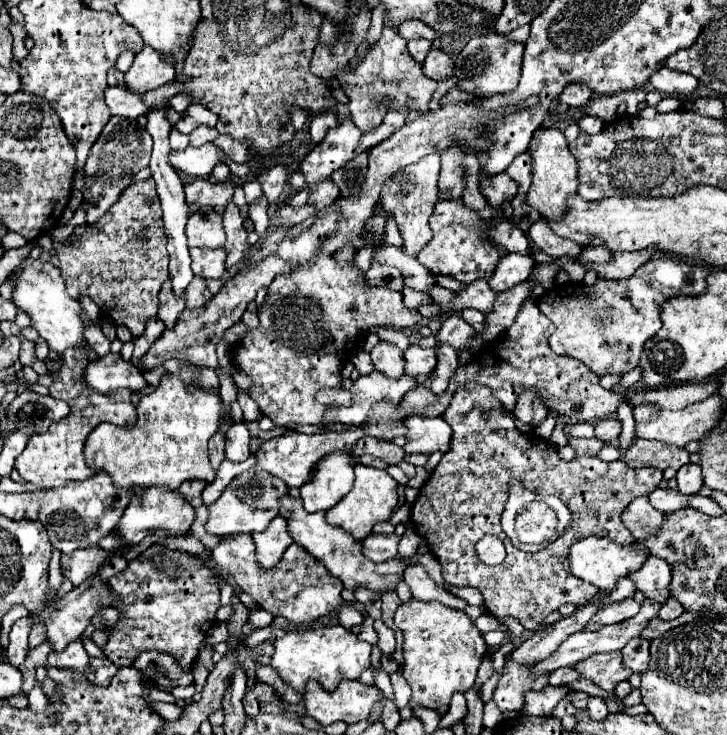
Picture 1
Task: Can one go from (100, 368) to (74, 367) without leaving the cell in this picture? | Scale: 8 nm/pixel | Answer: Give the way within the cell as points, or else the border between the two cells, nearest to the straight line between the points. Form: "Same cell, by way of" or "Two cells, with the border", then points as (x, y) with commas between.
Two cells, with the border (89, 361), (83, 375), (83, 383), (87, 387), (103, 395), (111, 394), (121, 389), (128, 389), (133, 392)

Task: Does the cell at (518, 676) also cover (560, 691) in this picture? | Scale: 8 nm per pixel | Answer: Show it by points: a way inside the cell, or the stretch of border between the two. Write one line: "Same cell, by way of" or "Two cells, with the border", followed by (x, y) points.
Two cells, with the border (519, 712), (523, 708), (524, 696), (528, 690), (540, 691), (543, 690), (547, 685), (549, 685)

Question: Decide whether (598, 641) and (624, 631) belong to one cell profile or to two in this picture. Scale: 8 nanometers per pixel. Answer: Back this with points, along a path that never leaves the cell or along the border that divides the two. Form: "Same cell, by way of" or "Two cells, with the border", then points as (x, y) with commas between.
Same cell, by way of (620, 643)

